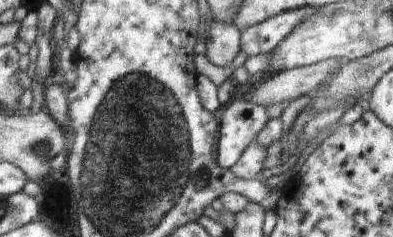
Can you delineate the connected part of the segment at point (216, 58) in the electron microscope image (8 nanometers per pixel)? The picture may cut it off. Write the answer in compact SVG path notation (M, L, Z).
M211 21L205 44L200 48L213 65L230 65L241 51L241 32L233 23Z

